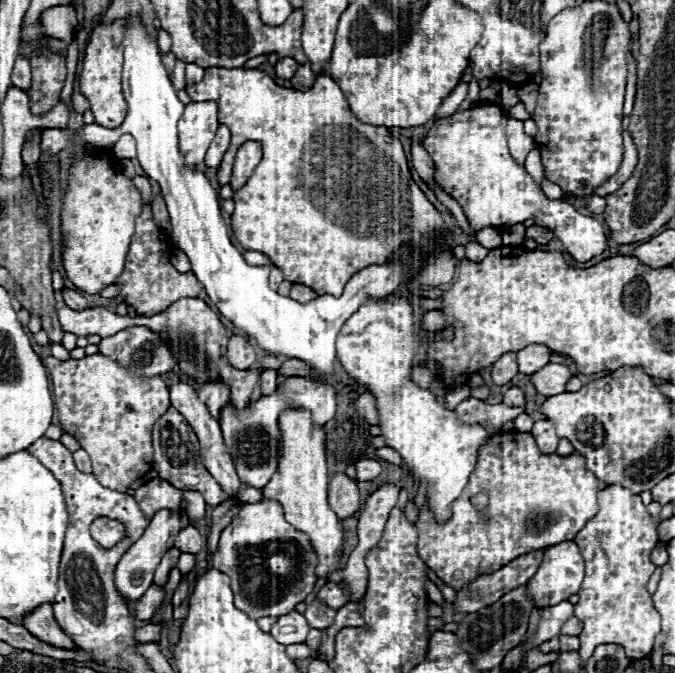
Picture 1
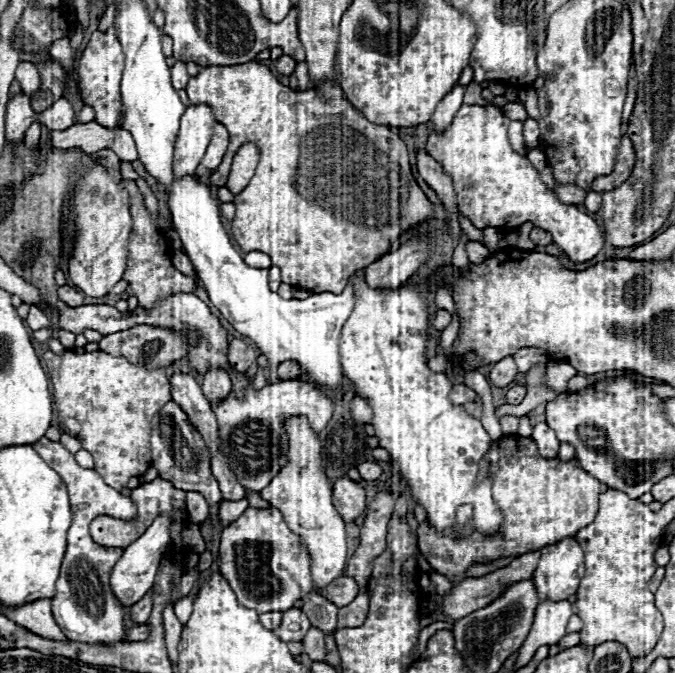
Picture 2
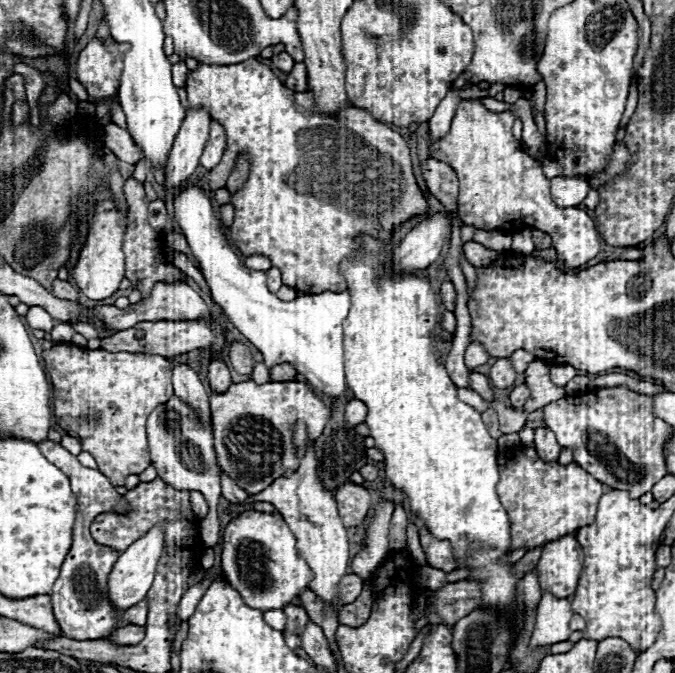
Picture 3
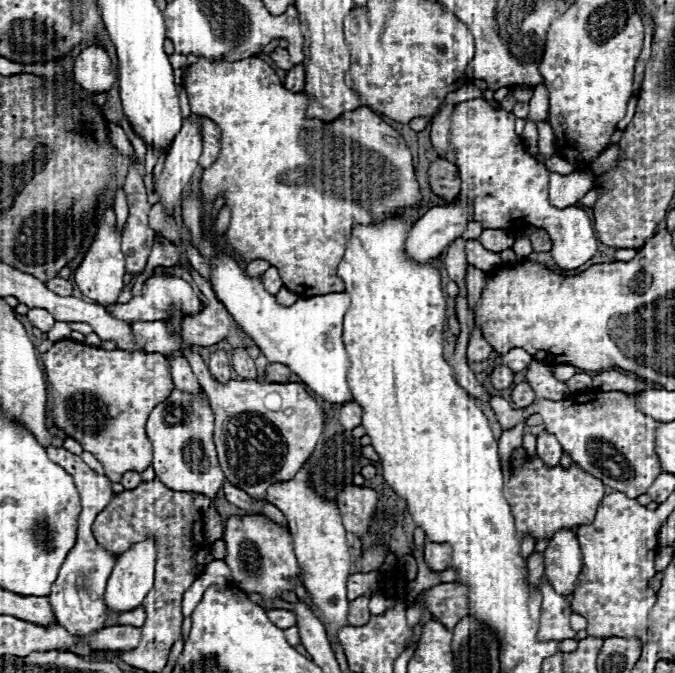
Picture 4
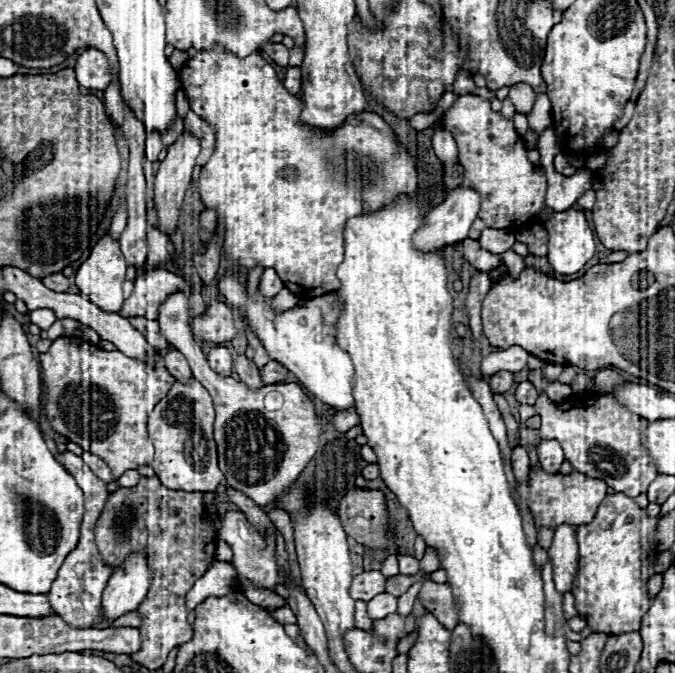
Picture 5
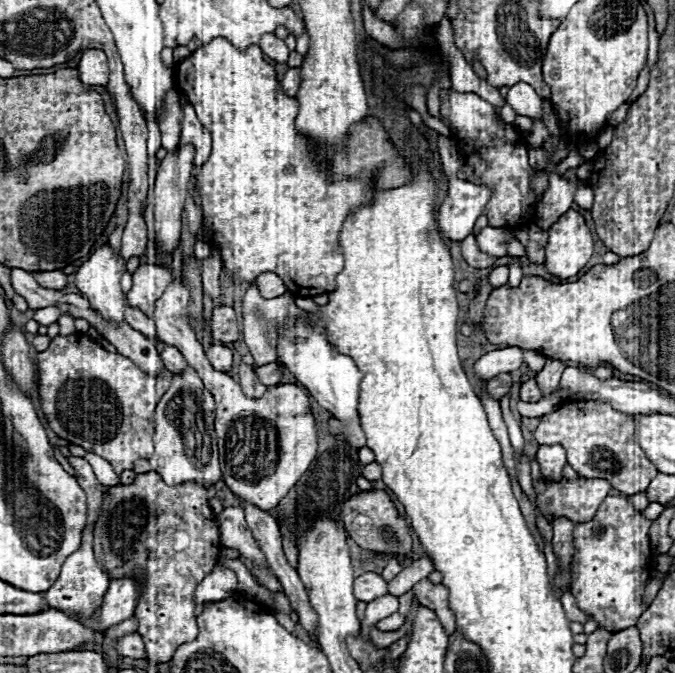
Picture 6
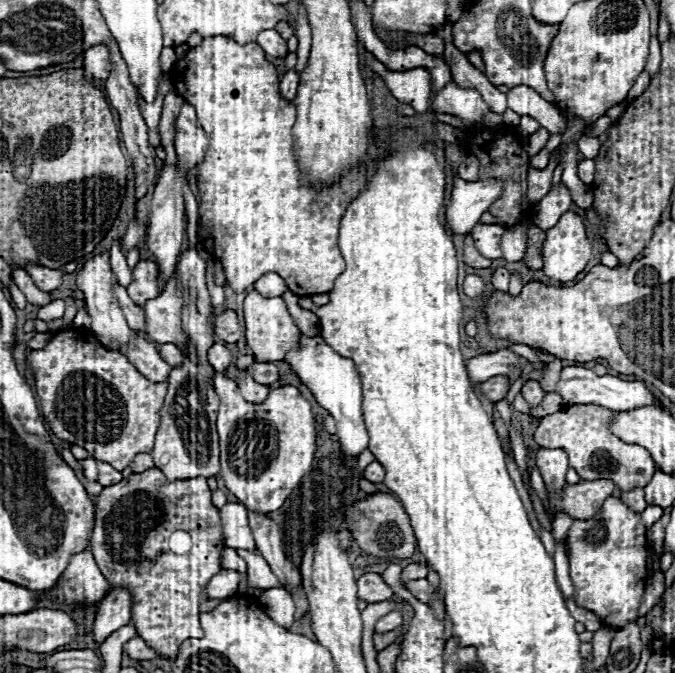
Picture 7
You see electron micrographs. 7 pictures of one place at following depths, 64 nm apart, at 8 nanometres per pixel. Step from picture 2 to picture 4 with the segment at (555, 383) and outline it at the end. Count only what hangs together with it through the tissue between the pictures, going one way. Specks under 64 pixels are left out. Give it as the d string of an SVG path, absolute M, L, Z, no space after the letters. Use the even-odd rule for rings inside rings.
M557 365L556 368L554 368L554 378L556 380L560 380L560 382L568 382L574 374L576 374L576 368L574 366L570 365Z

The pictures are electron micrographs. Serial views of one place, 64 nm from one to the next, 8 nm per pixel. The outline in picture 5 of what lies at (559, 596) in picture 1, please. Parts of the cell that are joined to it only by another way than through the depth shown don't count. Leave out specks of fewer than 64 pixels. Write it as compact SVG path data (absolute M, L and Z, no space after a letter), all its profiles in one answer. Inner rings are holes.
M560 524L554 530L552 546L548 548L548 556L554 564L554 584L560 594L570 592L574 576L576 576L576 562L578 562L578 546L576 546L576 530L570 524Z

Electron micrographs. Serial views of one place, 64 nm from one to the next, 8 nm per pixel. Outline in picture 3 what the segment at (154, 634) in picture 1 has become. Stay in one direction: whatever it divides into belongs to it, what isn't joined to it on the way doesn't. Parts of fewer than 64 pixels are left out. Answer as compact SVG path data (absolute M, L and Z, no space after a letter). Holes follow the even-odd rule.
M124 626L124 628L116 628L112 634L108 634L104 640L118 644L118 646L134 646L144 638L144 628L142 626Z

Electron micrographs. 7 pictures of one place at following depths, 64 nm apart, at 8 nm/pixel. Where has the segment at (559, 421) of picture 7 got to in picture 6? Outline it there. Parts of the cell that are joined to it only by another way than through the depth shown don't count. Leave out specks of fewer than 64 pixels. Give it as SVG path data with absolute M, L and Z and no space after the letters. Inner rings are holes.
M564 402L556 412L544 414L534 432L538 444L560 444L566 448L568 464L582 478L604 478L622 494L636 494L648 488L658 474L638 442L632 442L634 422L606 402Z

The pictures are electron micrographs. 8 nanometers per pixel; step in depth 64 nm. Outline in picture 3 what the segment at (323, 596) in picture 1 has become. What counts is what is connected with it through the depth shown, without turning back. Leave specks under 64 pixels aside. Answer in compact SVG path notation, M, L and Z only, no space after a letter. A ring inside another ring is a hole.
M348 574L348 576L344 576L342 582L340 582L342 596L344 596L342 602L344 602L344 604L354 602L354 600L360 596L360 592L364 590L364 584L366 584L366 580L362 580L362 578L356 576L356 574Z

